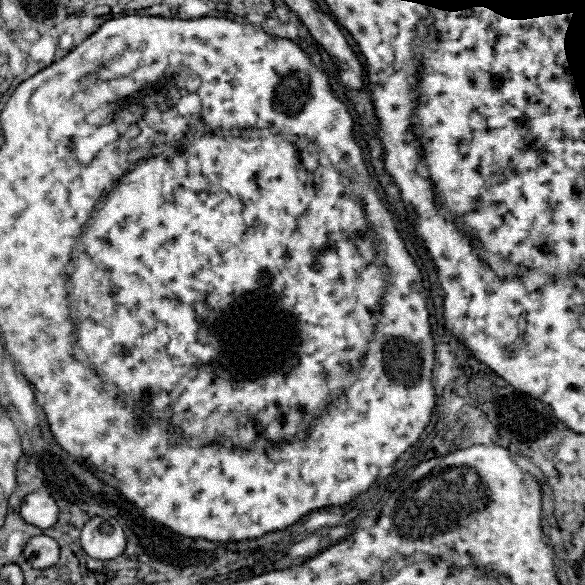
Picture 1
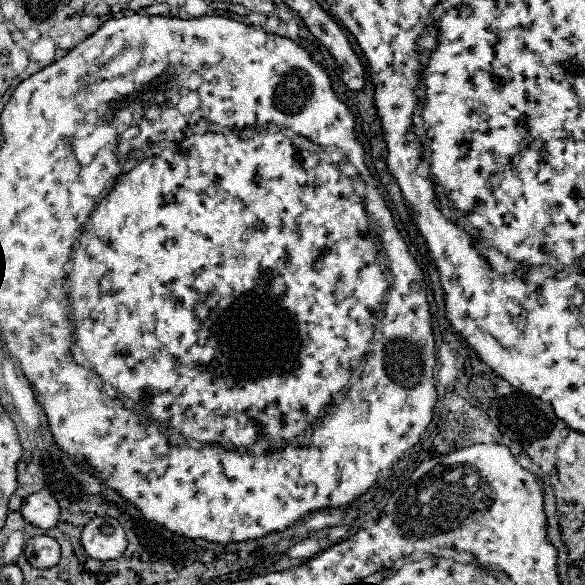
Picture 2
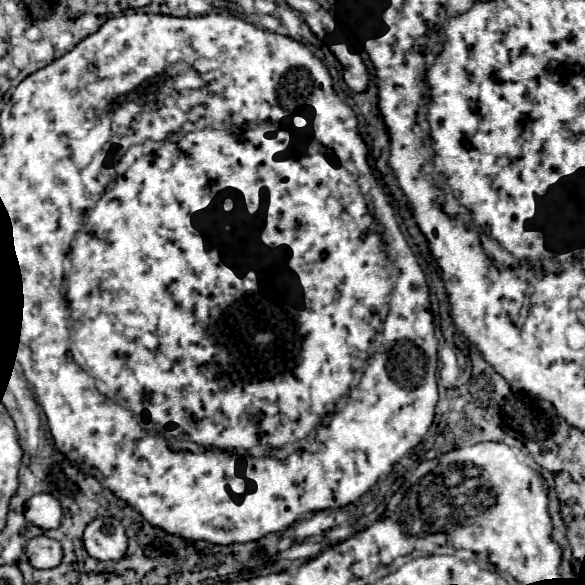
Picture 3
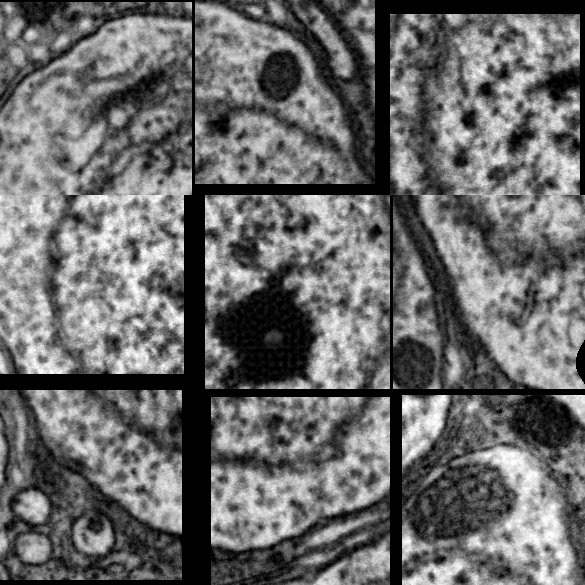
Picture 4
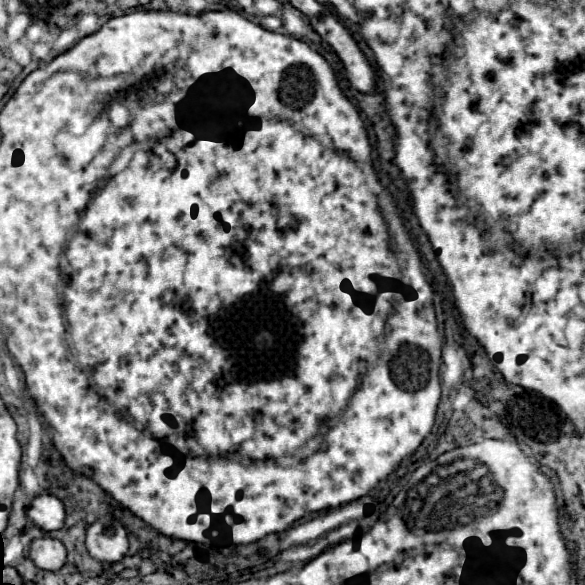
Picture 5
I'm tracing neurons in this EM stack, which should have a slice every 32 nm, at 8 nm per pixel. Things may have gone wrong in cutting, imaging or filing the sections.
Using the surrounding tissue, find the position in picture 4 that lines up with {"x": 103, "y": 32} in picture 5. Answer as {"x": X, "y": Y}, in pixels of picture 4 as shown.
{"x": 100, "y": 34}

